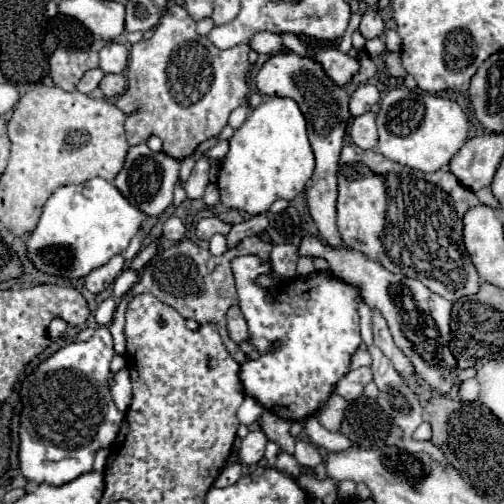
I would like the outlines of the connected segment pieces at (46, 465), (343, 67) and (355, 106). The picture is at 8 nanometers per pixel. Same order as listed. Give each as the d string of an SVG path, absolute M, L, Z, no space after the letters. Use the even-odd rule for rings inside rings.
M98 326L94 336L86 342L72 342L42 362L22 384L22 414L20 414L20 470L26 480L36 484L66 484L82 472L90 472L94 456L100 448L110 446L124 416L116 410L110 396L110 362L116 356L114 342L108 326Z
M336 48L330 50L320 50L316 52L316 60L326 68L326 74L338 84L344 86L352 80L352 76L358 74L360 62Z
M362 84L356 88L356 92L350 98L350 114L352 116L360 116L368 110L372 110L372 106L376 106L380 102L380 92L374 84Z

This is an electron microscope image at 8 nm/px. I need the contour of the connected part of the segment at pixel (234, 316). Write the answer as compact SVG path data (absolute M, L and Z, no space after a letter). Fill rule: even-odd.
M232 306L230 310L228 310L228 332L230 332L230 338L234 340L234 342L244 342L244 340L248 340L250 338L250 332L248 332L248 324L246 324L246 320L244 320L244 316L242 316L242 310L238 308L238 306Z

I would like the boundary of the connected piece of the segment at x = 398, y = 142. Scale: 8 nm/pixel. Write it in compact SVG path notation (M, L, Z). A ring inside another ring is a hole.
M396 88L382 98L376 124L380 134L378 150L392 162L422 172L438 172L446 168L466 144L470 132L468 116L458 102L408 88Z

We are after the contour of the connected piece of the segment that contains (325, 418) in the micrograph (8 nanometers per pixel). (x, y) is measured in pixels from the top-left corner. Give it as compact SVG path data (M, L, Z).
M332 394L322 406L320 410L314 414L316 420L326 428L326 430L332 430L336 432L340 428L340 422L344 418L344 410L346 410L346 400Z

